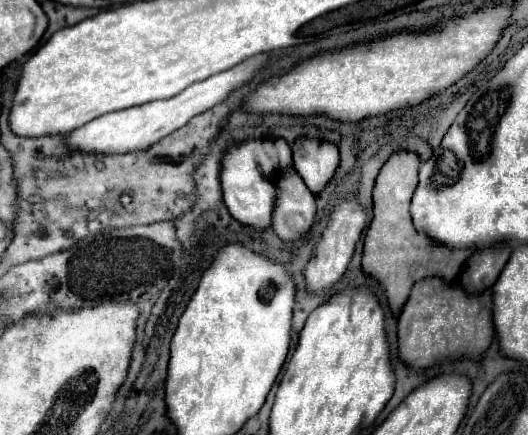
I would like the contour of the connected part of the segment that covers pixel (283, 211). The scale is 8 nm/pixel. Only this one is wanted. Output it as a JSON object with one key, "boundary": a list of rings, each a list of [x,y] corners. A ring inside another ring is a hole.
{"boundary":[[[294,167],[280,173],[276,179],[276,205],[272,215],[272,229],[284,241],[300,239],[312,225],[316,215],[314,193],[302,183]]]}

